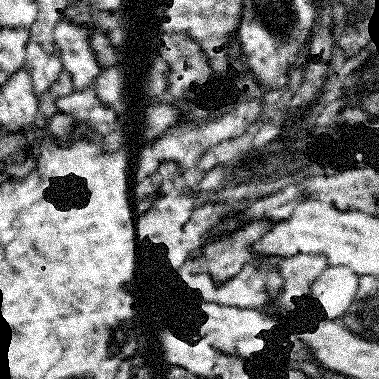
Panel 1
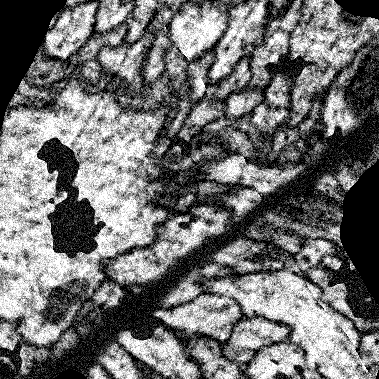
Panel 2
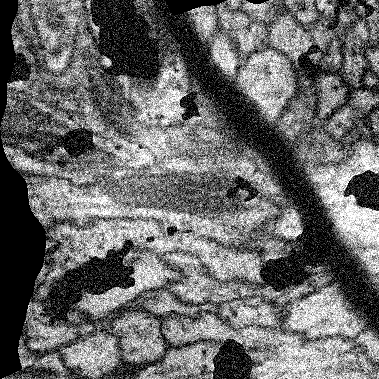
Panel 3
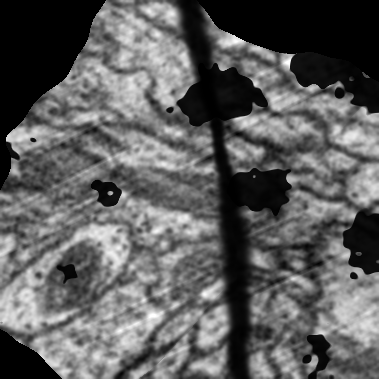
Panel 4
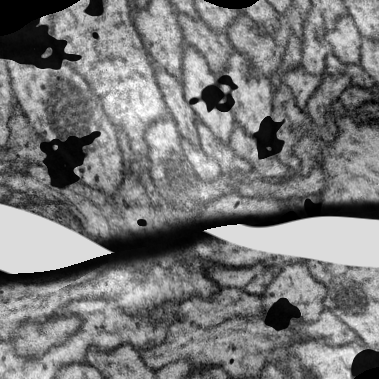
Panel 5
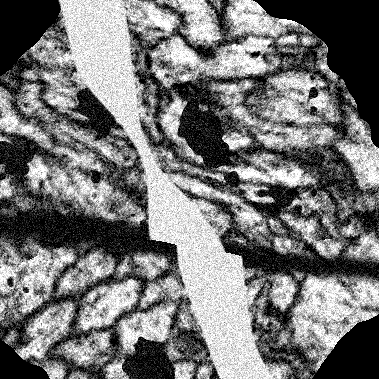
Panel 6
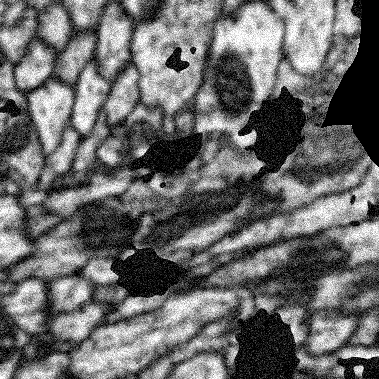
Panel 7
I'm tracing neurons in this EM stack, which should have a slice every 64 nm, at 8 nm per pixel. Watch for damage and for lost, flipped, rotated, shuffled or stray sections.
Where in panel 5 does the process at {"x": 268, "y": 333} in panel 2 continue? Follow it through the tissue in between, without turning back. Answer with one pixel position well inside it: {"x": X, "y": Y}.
{"x": 123, "y": 370}

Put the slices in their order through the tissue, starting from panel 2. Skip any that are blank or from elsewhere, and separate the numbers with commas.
2, 1, 3, 5, 4, 6, 7

